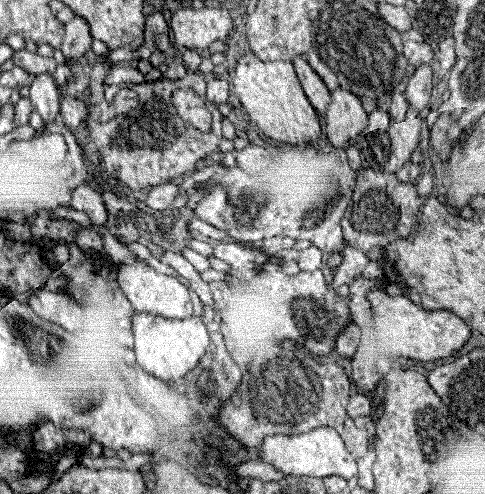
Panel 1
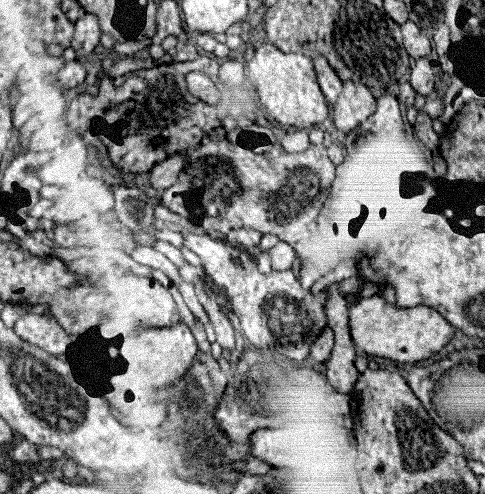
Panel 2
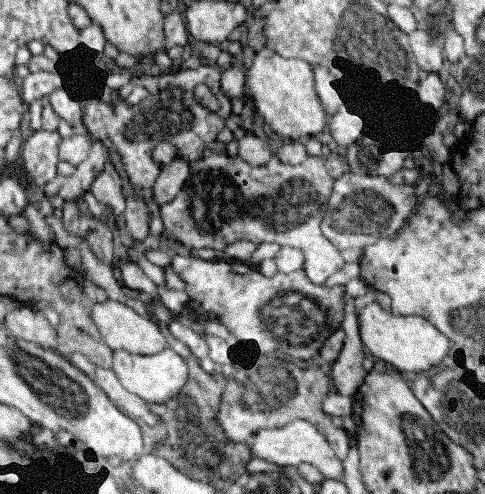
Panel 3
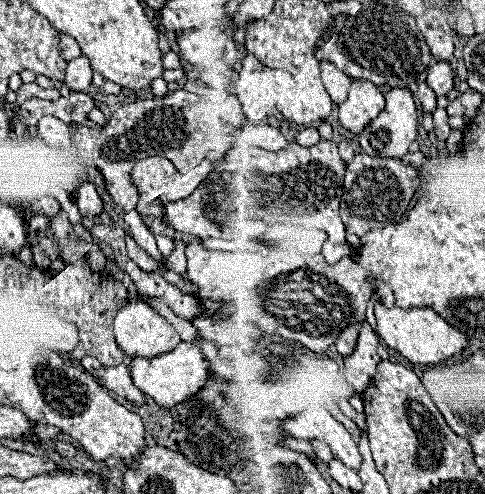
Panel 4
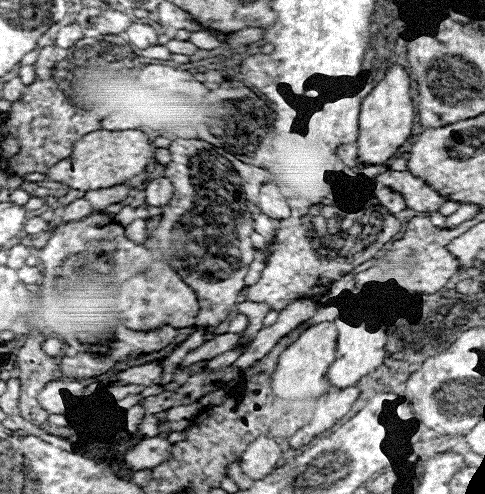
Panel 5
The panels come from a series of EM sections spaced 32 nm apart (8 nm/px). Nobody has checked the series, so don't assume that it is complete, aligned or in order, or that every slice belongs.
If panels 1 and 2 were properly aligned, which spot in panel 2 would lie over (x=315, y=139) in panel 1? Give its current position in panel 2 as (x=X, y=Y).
(x=323, y=122)

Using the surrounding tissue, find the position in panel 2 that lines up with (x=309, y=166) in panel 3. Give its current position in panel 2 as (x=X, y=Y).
(x=312, y=154)

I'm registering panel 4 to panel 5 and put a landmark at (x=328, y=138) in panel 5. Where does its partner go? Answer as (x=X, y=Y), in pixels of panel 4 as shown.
(x=391, y=278)

